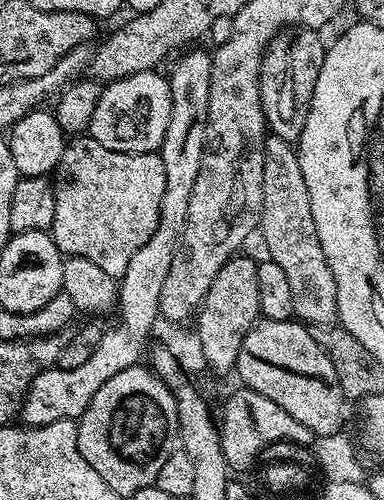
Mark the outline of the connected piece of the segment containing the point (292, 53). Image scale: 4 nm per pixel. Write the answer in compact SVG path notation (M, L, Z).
M307 28L285 29L274 36L260 65L260 99L267 129L293 144L299 143L302 128L306 128L314 84L318 84L318 72L322 72L326 42L320 36Z

